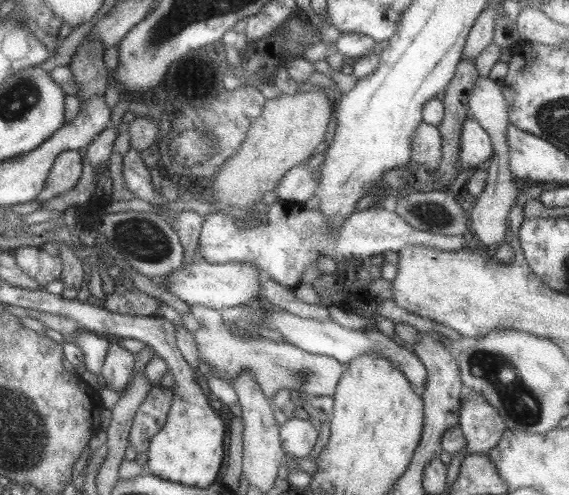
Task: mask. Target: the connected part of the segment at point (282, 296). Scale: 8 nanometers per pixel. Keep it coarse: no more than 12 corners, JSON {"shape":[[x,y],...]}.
{"shape":[[259,273],[259,295],[302,319],[330,320],[326,307],[295,298],[295,287]]}

